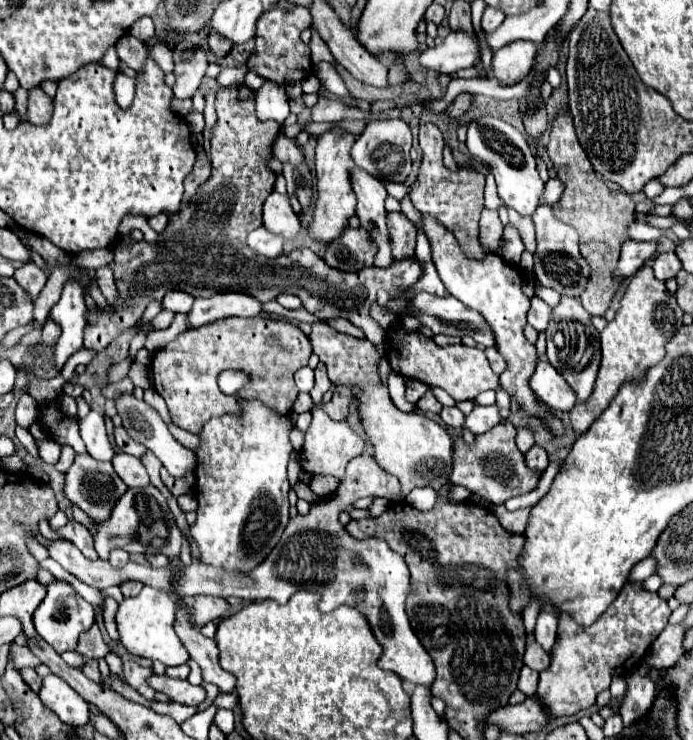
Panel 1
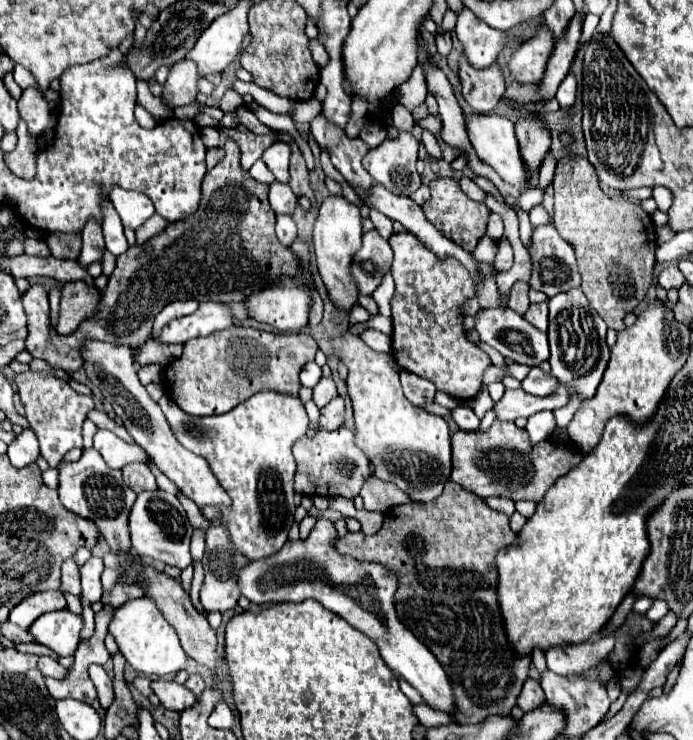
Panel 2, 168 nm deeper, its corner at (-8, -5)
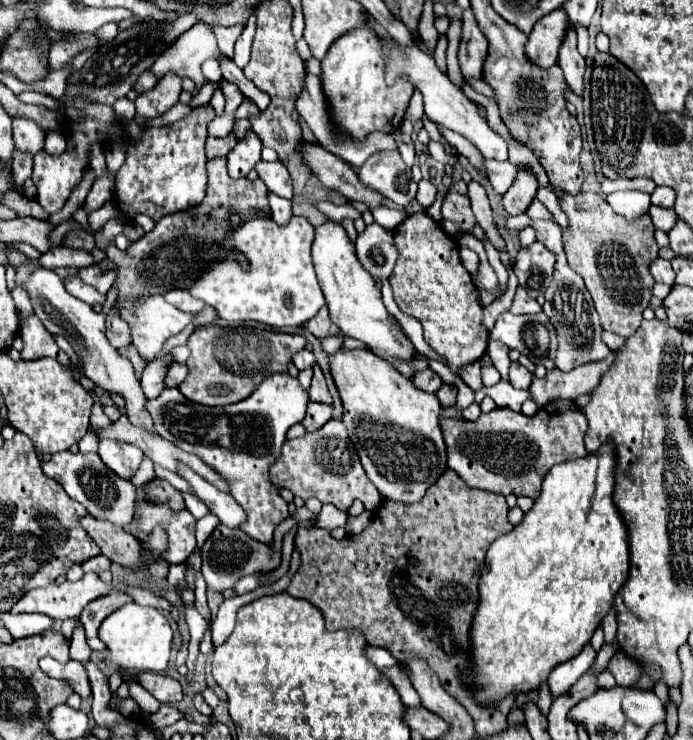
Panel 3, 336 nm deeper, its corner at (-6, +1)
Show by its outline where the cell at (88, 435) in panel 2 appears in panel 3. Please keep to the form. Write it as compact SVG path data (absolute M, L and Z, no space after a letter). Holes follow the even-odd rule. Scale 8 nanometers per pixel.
M87 432L83 440L79 442L79 452L97 452L97 436L93 432Z

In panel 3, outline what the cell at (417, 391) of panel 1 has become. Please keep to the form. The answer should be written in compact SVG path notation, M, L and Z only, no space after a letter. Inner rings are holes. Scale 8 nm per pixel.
M427 368L423 372L415 372L411 382L415 384L415 388L419 388L423 392L431 392L431 394L435 394L439 390L439 386L441 386L441 378L431 368Z

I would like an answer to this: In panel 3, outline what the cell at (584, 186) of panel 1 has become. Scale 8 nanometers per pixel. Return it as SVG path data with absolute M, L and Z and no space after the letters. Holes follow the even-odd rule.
M561 192L559 206L567 214L569 226L563 230L563 248L571 268L585 280L587 290L595 302L605 330L623 338L635 334L643 320L643 310L649 306L651 288L655 284L649 264L657 258L655 228L649 214L635 220L613 212L607 200L595 192L579 192L571 196ZM621 246L621 248L613 248Z

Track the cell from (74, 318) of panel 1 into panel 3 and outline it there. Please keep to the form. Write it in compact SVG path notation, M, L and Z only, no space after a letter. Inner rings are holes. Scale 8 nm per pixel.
M105 174L103 178L95 180L91 192L87 194L87 200L83 204L83 210L89 214L91 210L99 210L107 200L113 198L113 180L109 174Z

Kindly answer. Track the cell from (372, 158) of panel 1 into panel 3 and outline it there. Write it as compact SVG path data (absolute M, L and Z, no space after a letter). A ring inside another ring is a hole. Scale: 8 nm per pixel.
M383 150L369 156L359 168L359 178L363 184L385 194L399 206L409 204L417 192L417 184L411 178L411 168L403 162L397 150Z

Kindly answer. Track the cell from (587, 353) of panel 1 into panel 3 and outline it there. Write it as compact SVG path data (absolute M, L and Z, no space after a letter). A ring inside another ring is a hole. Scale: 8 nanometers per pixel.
M519 214L519 216L513 216L513 218L507 218L507 226L509 228L533 226L535 232L537 232L537 240L543 242L547 248L551 248L557 254L557 264L555 264L557 282L551 288L547 288L547 292L545 292L547 302L543 304L543 312L551 318L551 324L555 324L555 330L557 330L557 342L559 344L557 344L555 366L559 370L573 370L581 364L603 360L611 350L601 340L603 328L601 328L601 322L599 322L599 314L595 312L593 300L591 300L589 292L583 286L583 278L567 266L563 244L561 244L559 224L555 224L553 220L529 220L525 214Z

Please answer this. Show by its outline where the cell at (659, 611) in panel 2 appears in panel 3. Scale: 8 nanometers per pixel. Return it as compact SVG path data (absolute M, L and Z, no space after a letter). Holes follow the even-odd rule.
M587 644L579 656L563 662L563 664L557 664L553 670L551 670L551 676L549 676L549 688L551 688L551 696L559 696L563 692L567 692L571 688L571 684L575 684L575 680L587 672L591 668L591 664L595 662L595 656L597 656L597 650L591 648L591 644Z

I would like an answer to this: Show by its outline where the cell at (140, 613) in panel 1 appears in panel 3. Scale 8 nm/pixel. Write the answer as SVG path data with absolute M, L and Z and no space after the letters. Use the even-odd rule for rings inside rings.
M127 602L113 614L109 614L101 628L99 638L107 644L107 658L115 668L129 668L139 672L163 672L169 664L173 632L167 618L151 606L139 606L135 602Z

